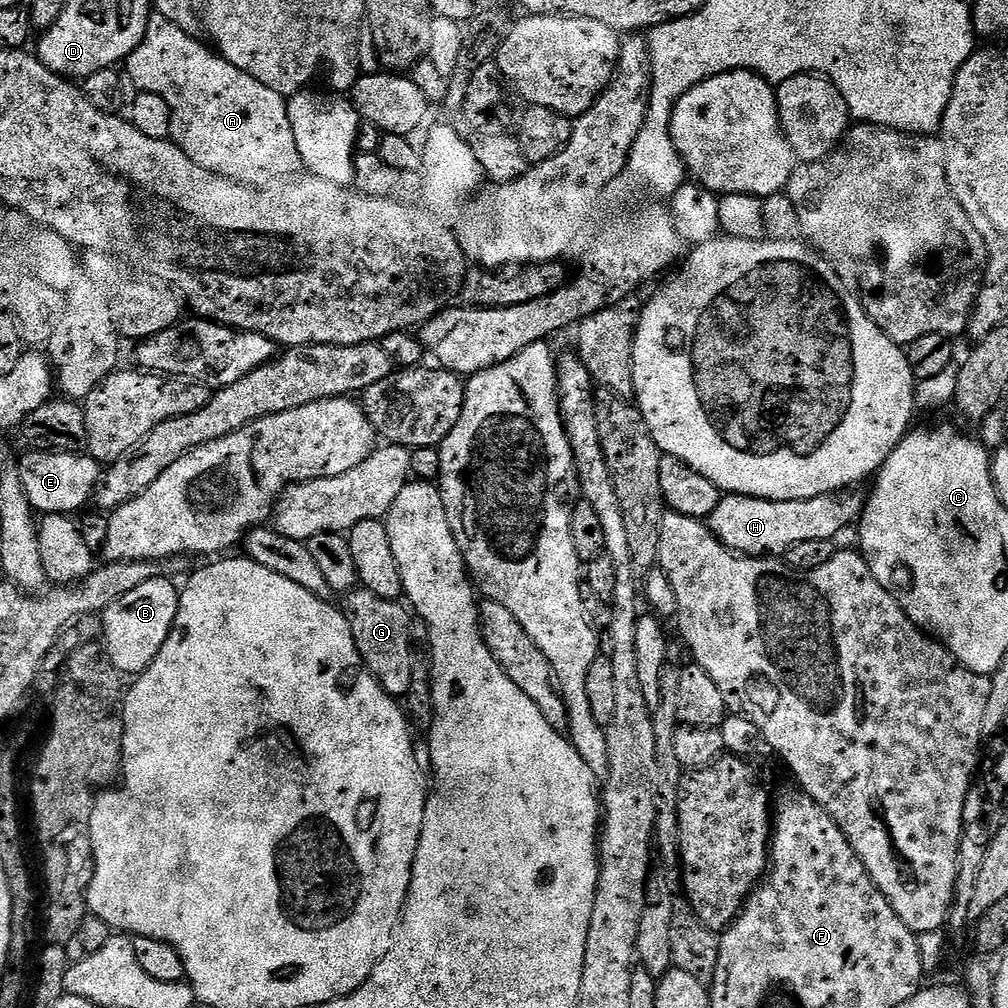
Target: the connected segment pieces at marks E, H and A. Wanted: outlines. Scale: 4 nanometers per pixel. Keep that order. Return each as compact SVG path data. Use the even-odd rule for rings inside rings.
M28 450L18 463L26 498L30 498L32 511L37 514L76 514L87 500L89 503L93 499L102 475L102 465L93 456L79 452Z
M856 490L805 500L763 500L757 496L724 494L706 523L731 552L744 558L768 558L787 552L790 546L798 546L798 542L815 542L818 538L836 540L847 524L859 521L864 501L865 497Z
M153 14L142 42L126 61L131 87L163 98L172 115L171 139L198 166L253 186L295 177L302 163L288 121L287 99L238 70L201 40Z

